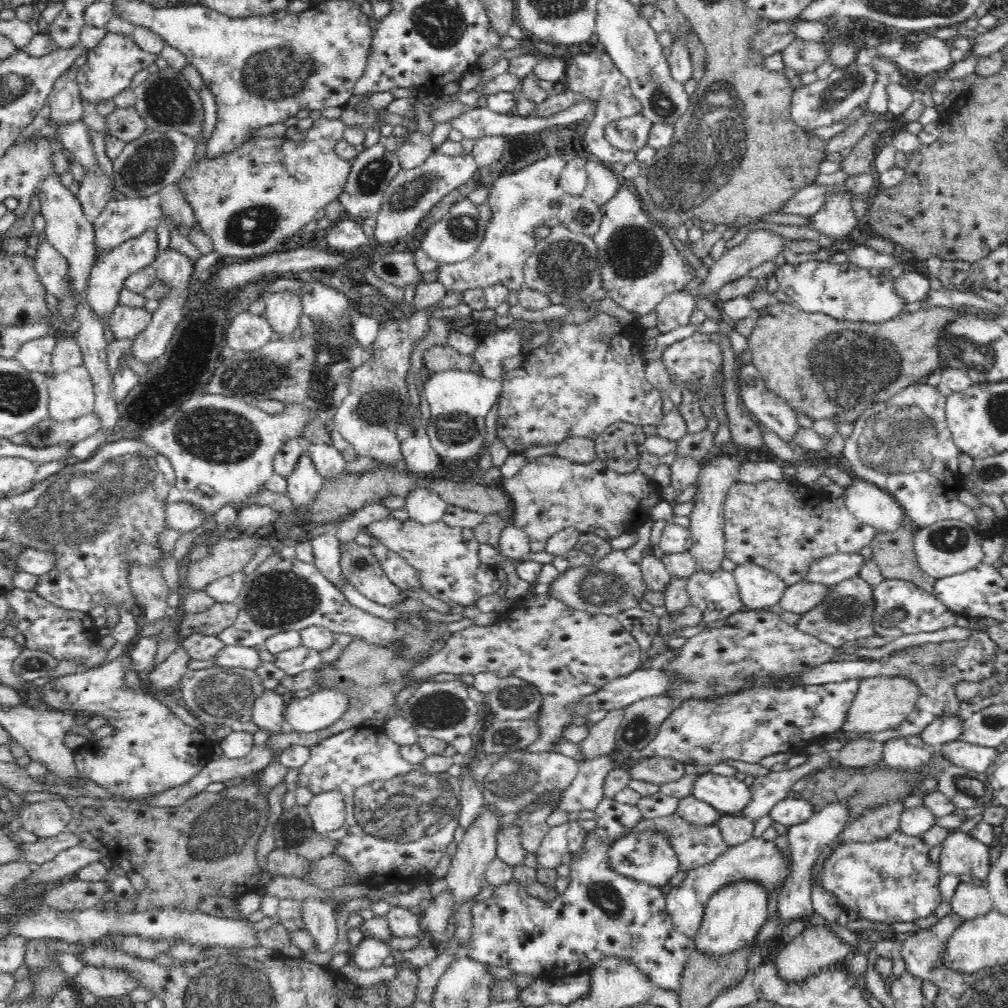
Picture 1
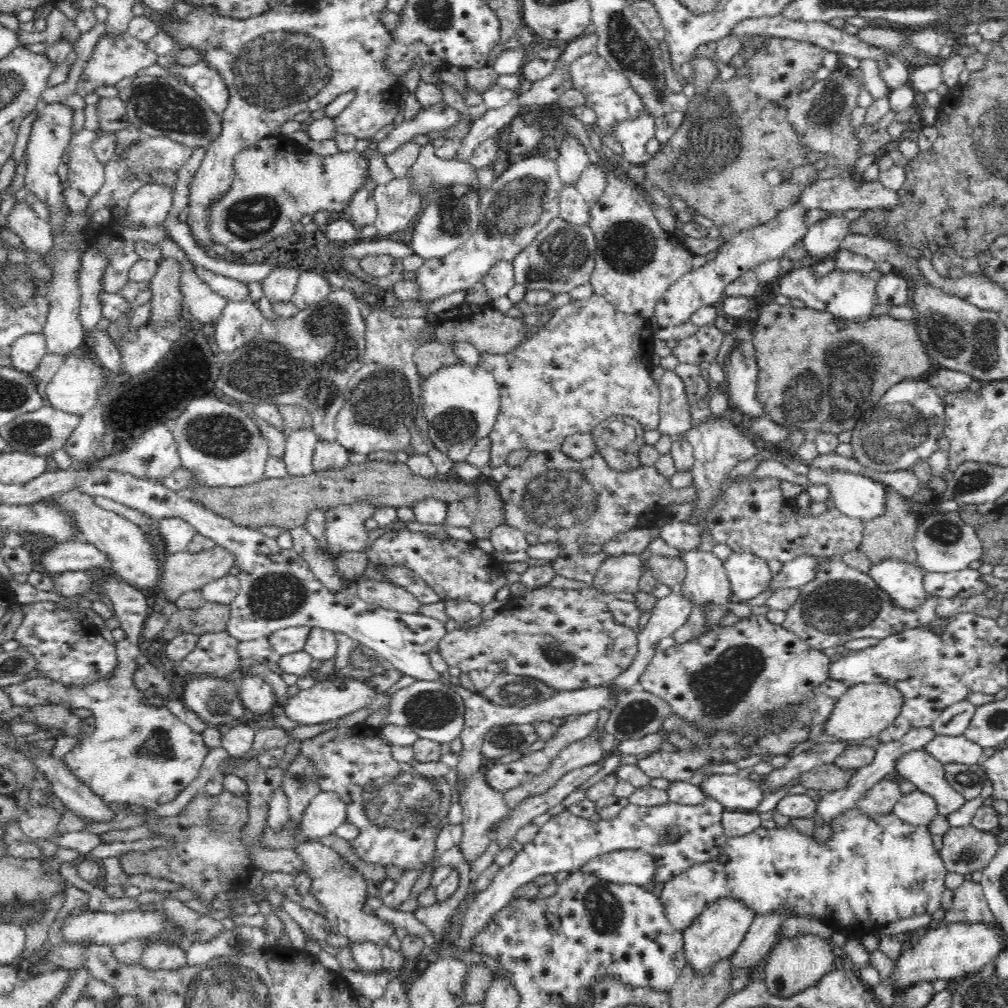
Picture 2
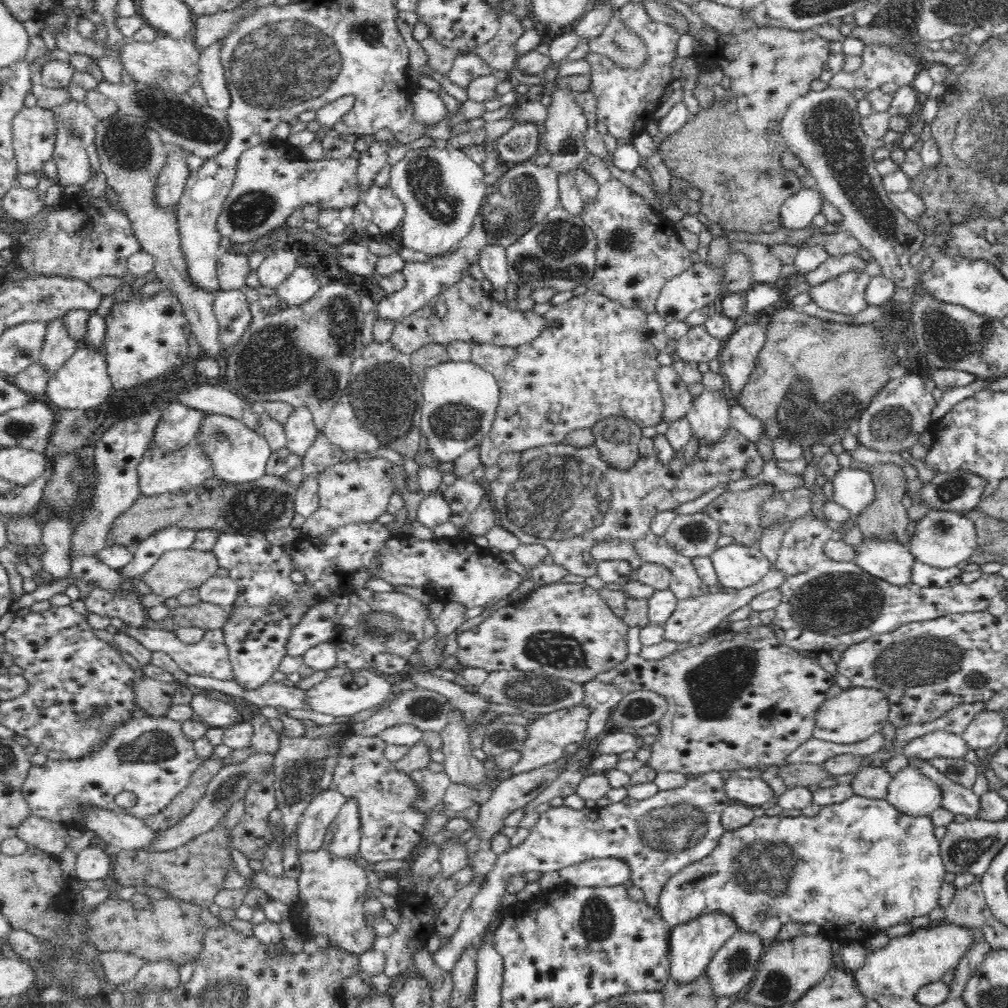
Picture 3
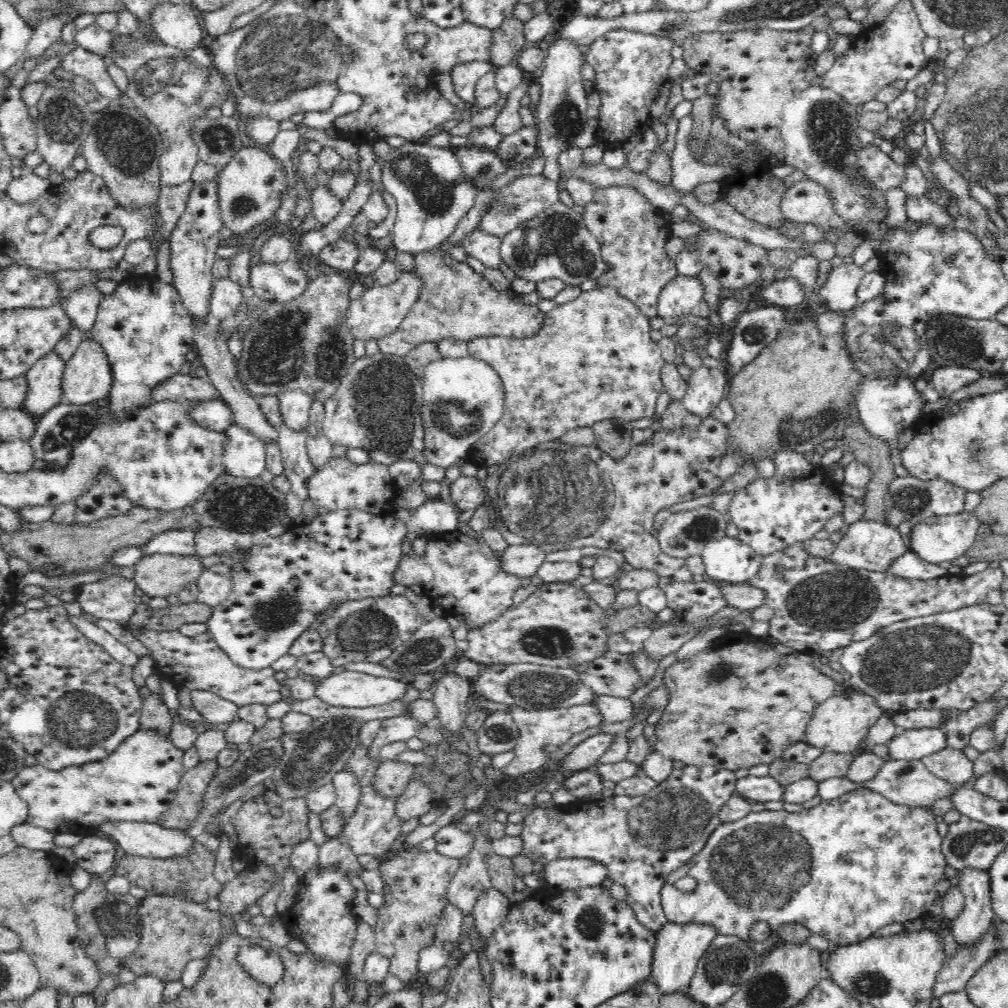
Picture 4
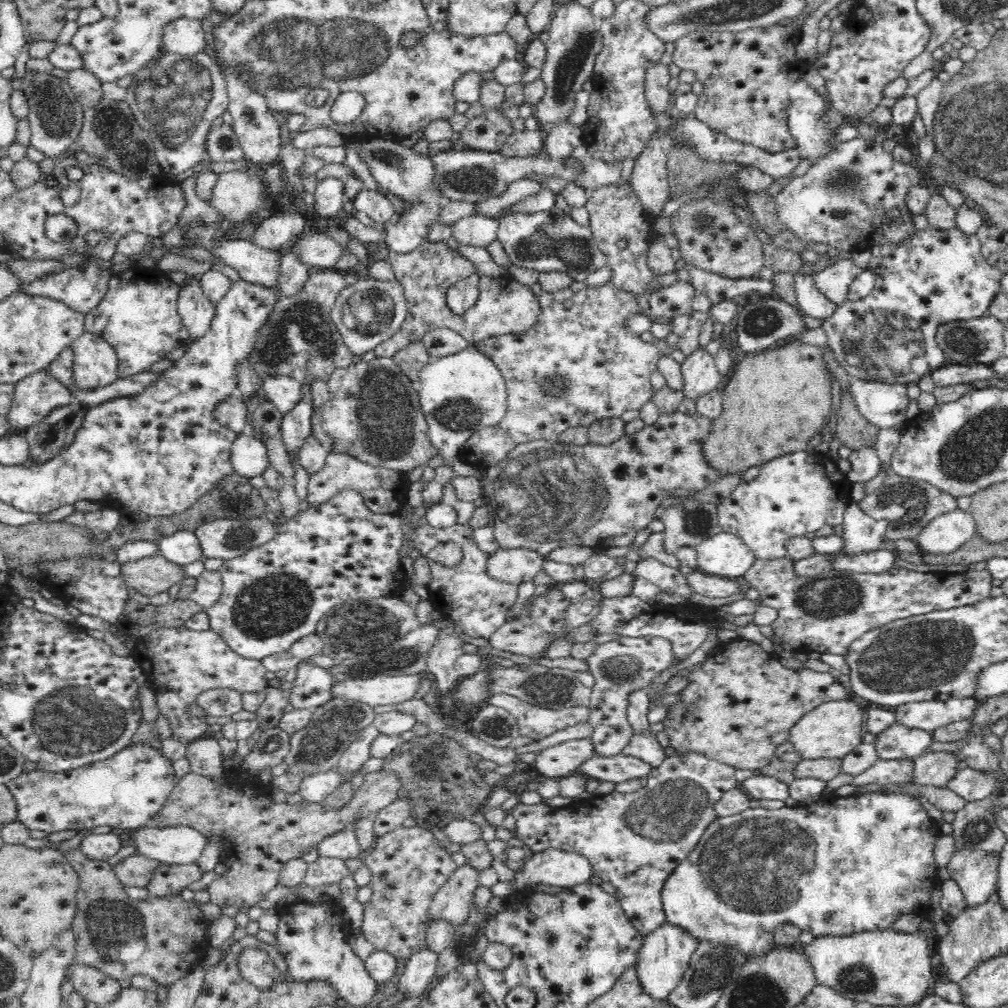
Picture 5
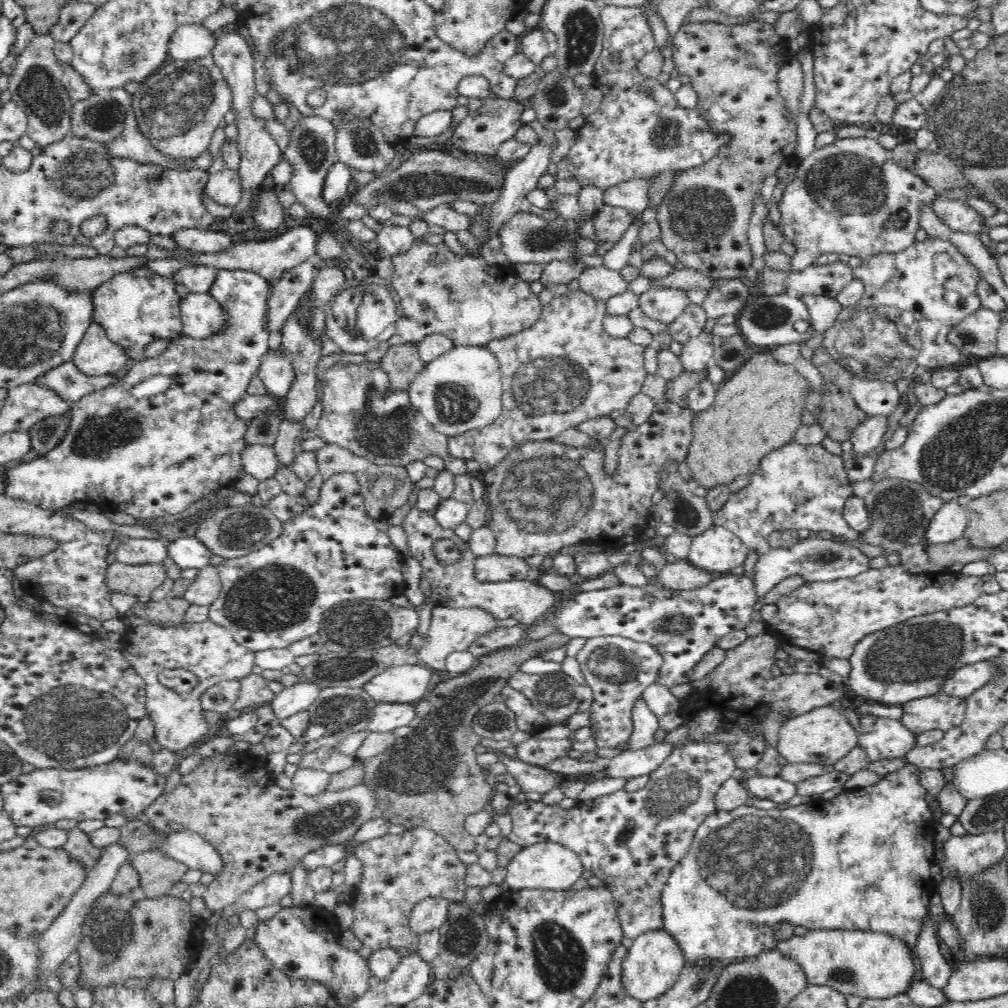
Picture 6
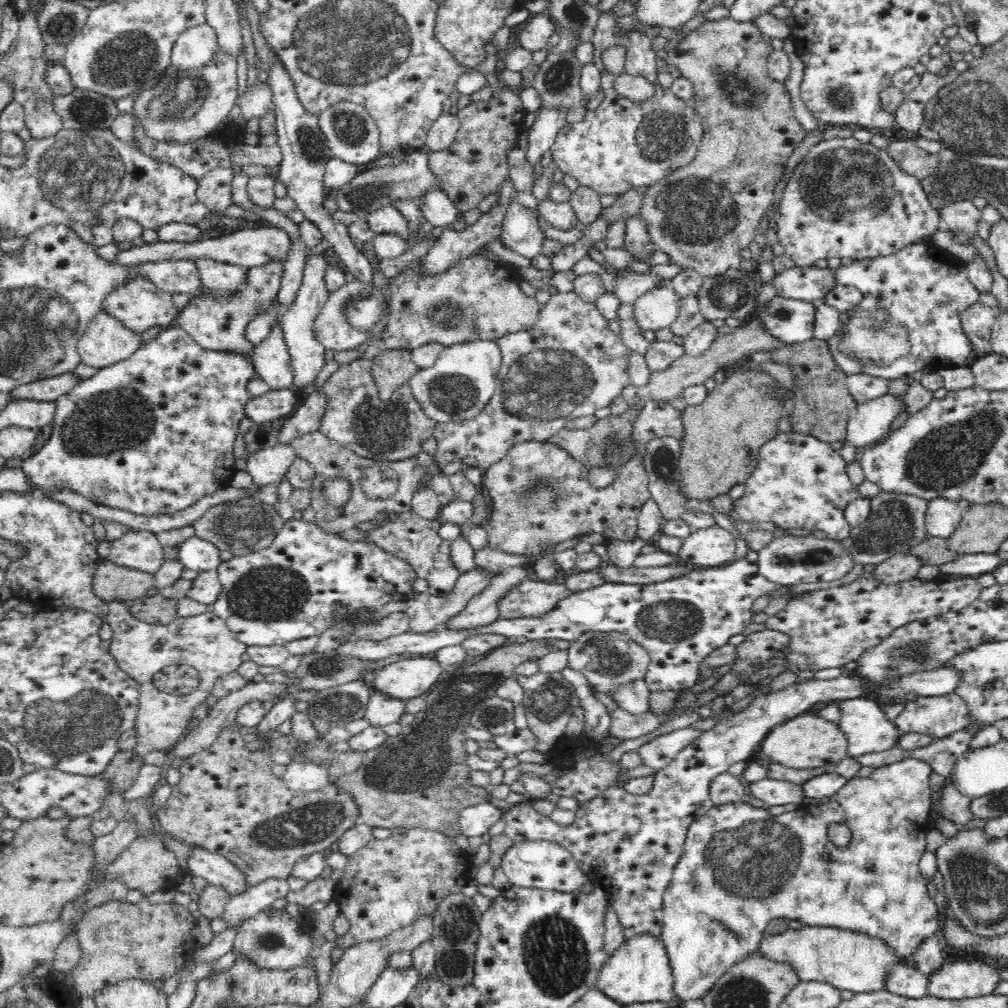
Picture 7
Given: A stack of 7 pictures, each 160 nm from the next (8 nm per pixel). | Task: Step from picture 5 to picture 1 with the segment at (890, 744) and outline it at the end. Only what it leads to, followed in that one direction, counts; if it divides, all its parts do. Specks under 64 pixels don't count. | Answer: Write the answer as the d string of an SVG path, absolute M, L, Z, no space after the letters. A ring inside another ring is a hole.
M961 739L942 746L941 751L952 765L962 766L966 770L980 774L984 774L988 767L1000 756L1000 752L996 748L969 744Z

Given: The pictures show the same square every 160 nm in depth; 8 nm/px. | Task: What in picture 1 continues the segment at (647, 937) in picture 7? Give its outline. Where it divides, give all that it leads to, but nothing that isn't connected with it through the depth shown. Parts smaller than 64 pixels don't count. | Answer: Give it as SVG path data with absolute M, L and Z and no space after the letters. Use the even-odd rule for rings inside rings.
M734 880L718 888L707 902L695 944L703 954L723 955L754 941L768 918L769 890L757 880Z

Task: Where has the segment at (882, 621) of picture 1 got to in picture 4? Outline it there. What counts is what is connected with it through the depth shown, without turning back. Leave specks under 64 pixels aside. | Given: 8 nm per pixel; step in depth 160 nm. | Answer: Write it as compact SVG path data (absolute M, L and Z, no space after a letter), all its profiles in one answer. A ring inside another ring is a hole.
M860 519L851 524L843 533L836 550L829 556L829 560L836 564L846 564L853 569L866 569L872 572L888 573L892 563L910 550L902 533L889 524Z

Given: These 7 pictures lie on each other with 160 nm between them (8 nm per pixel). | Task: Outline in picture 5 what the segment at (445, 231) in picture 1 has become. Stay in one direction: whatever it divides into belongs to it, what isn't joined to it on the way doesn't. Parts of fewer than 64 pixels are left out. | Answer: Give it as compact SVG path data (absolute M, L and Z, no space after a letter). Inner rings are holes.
M371 138L360 141L361 154L368 163L369 170L375 181L382 189L393 193L399 199L407 201L410 206L400 215L394 227L388 228L384 242L390 251L397 254L407 254L420 248L428 236L432 234L437 219L451 202L450 198L442 195L436 186L435 164L430 153L422 154L402 145L398 141L383 138Z

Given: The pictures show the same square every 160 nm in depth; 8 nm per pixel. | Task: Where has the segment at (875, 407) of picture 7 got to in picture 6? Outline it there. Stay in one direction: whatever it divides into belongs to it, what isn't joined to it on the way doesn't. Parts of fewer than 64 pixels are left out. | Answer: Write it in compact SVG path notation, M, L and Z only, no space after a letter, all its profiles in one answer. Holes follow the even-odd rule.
M868 417L853 432L852 456L866 458L871 452L879 452L886 434L888 419L886 417Z

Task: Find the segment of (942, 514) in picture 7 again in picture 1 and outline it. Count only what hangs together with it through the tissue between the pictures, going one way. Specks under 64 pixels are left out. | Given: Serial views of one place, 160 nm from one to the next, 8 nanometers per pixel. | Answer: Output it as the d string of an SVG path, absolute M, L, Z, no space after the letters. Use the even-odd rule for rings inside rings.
M941 520L929 527L917 528L913 539L919 568L936 580L972 570L982 563L985 557L976 528L963 521Z

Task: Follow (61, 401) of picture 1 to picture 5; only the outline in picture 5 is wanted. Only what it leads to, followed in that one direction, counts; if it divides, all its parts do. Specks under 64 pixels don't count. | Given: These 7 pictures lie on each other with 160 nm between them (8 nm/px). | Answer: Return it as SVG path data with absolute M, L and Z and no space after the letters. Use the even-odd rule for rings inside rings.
M85 332L71 344L74 353L71 391L93 391L118 380L118 357L114 347Z

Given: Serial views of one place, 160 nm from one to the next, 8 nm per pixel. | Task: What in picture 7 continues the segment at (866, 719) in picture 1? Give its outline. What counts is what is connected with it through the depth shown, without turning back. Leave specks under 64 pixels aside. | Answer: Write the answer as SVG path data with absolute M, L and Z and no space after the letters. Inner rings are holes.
M814 711L796 715L782 725L776 726L763 741L761 751L773 760L788 768L820 768L828 764L838 764L849 756L848 737L844 735L840 724L828 722Z

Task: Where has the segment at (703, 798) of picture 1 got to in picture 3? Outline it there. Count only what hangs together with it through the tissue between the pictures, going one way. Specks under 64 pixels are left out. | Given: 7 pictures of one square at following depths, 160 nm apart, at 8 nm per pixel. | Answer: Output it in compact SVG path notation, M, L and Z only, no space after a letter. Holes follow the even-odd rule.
M725 775L724 791L730 802L760 807L774 798L774 792L762 778L748 778Z

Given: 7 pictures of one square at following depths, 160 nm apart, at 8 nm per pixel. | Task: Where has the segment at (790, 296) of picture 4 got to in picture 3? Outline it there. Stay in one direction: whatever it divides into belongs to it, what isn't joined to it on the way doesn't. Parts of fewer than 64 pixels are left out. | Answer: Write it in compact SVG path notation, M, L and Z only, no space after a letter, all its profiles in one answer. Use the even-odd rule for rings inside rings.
M854 254L829 256L816 270L810 271L805 279L807 279L811 286L814 286L814 284L822 284L826 280L851 270L863 271L867 268L867 264L861 256L855 256Z

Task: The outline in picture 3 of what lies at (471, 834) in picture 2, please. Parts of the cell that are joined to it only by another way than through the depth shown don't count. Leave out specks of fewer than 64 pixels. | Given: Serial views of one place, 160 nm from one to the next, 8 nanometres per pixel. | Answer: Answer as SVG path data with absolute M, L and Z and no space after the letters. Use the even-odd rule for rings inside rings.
M462 714L450 716L448 728L442 732L442 751L445 754L445 771L451 783L468 785L474 794L474 806L482 808L494 796L494 782L487 779L488 770L483 761L472 755L470 735Z

